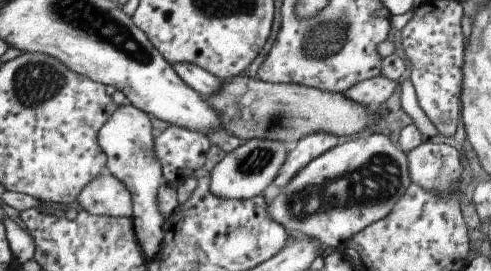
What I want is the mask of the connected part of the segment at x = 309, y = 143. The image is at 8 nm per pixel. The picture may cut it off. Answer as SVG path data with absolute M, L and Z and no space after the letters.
M326 131L308 133L299 138L291 151L287 152L284 162L273 178L273 183L280 190L307 162L335 147L337 136Z

